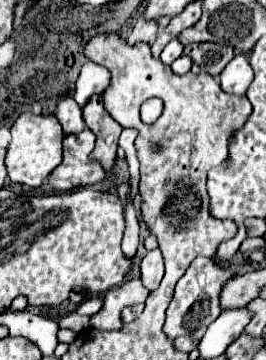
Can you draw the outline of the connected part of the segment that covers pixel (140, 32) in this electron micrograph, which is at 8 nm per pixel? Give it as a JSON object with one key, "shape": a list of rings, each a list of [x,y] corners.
{"shape":[[[140,18],[136,22],[132,34],[128,36],[128,44],[130,46],[134,46],[136,42],[148,42],[148,44],[152,44],[156,40],[156,30],[158,30],[156,22],[146,22],[146,20]]]}

